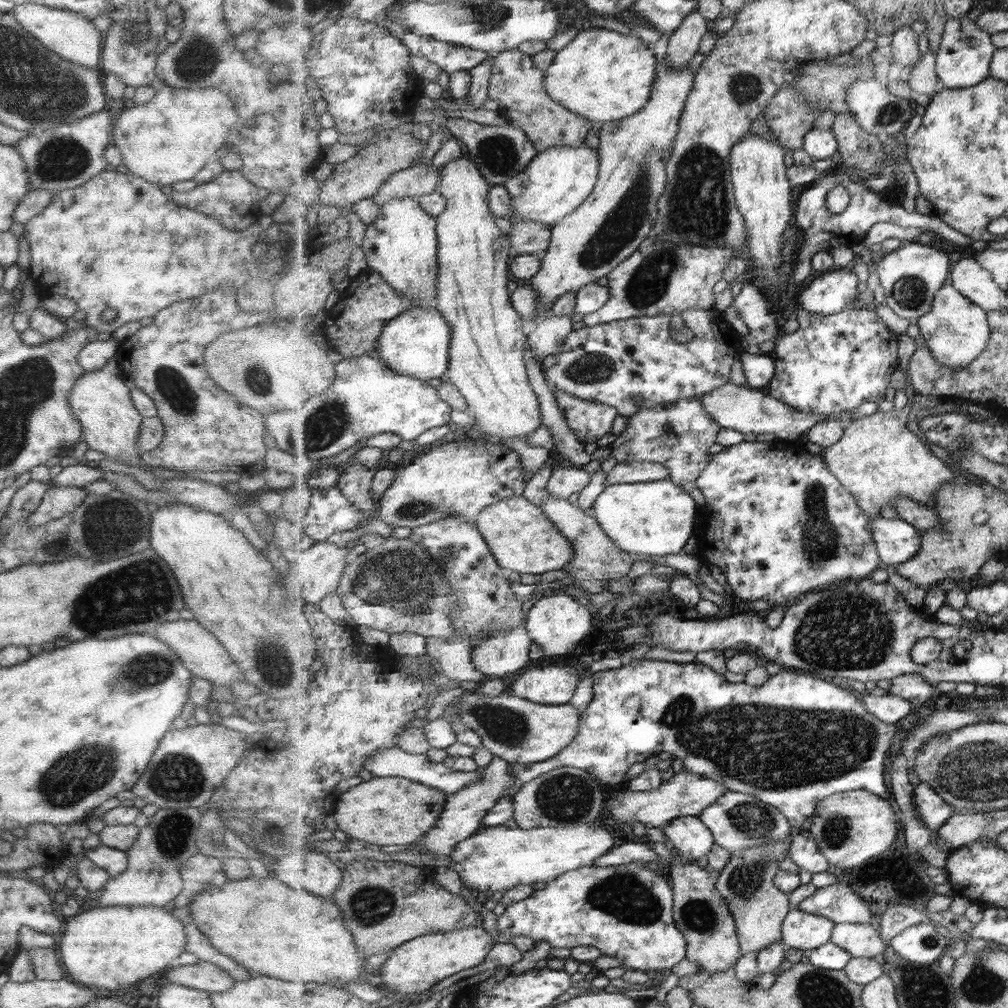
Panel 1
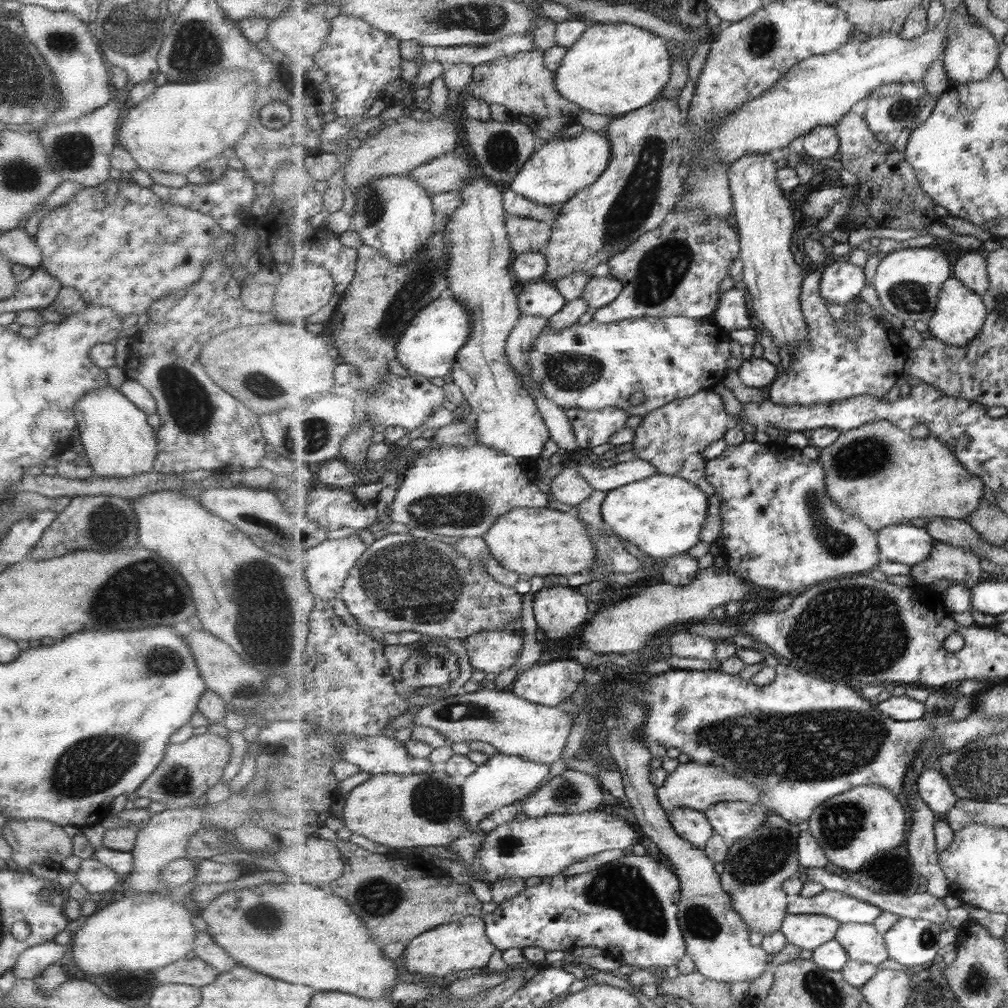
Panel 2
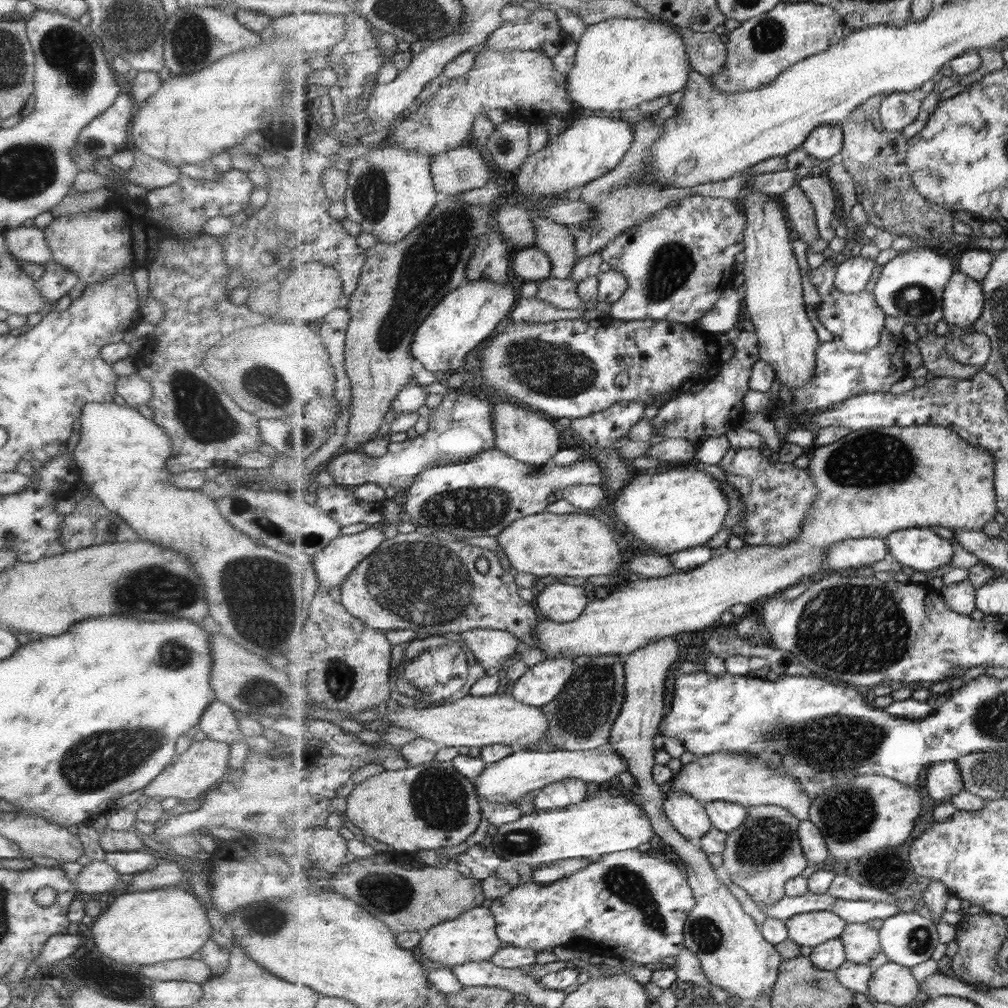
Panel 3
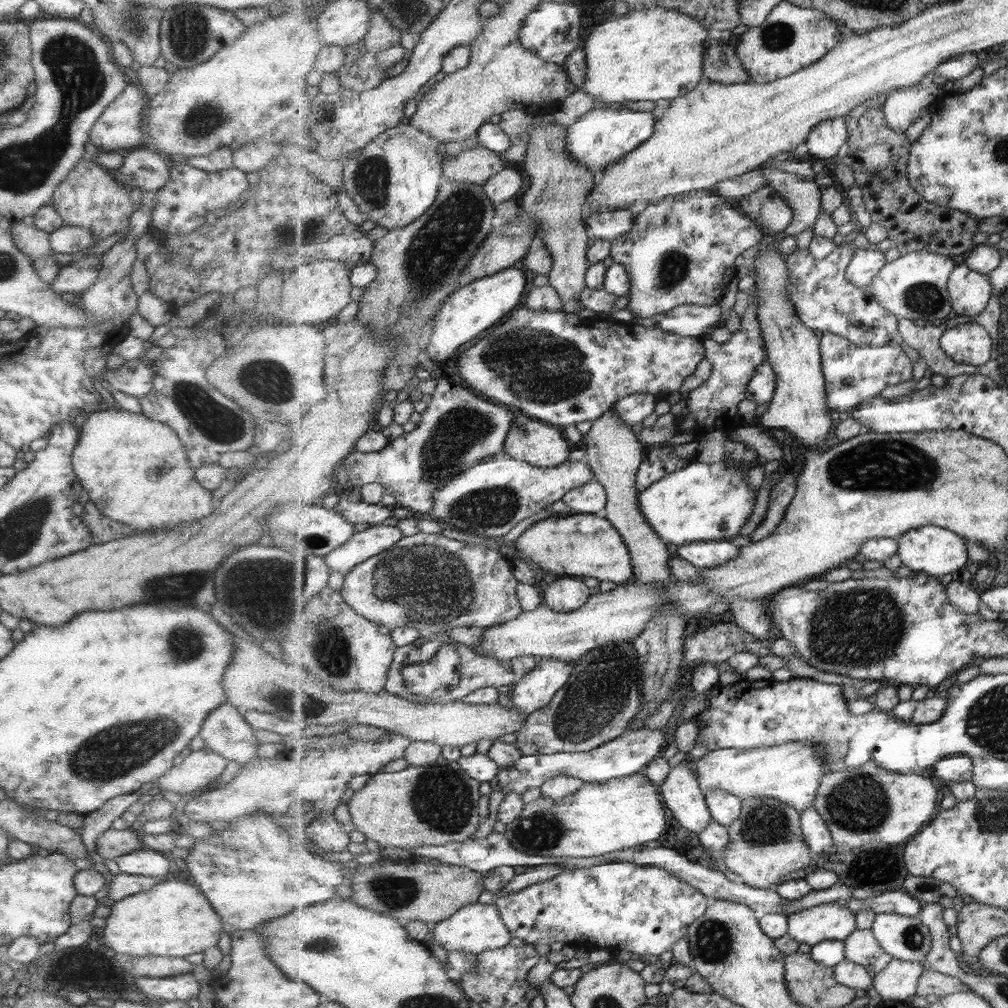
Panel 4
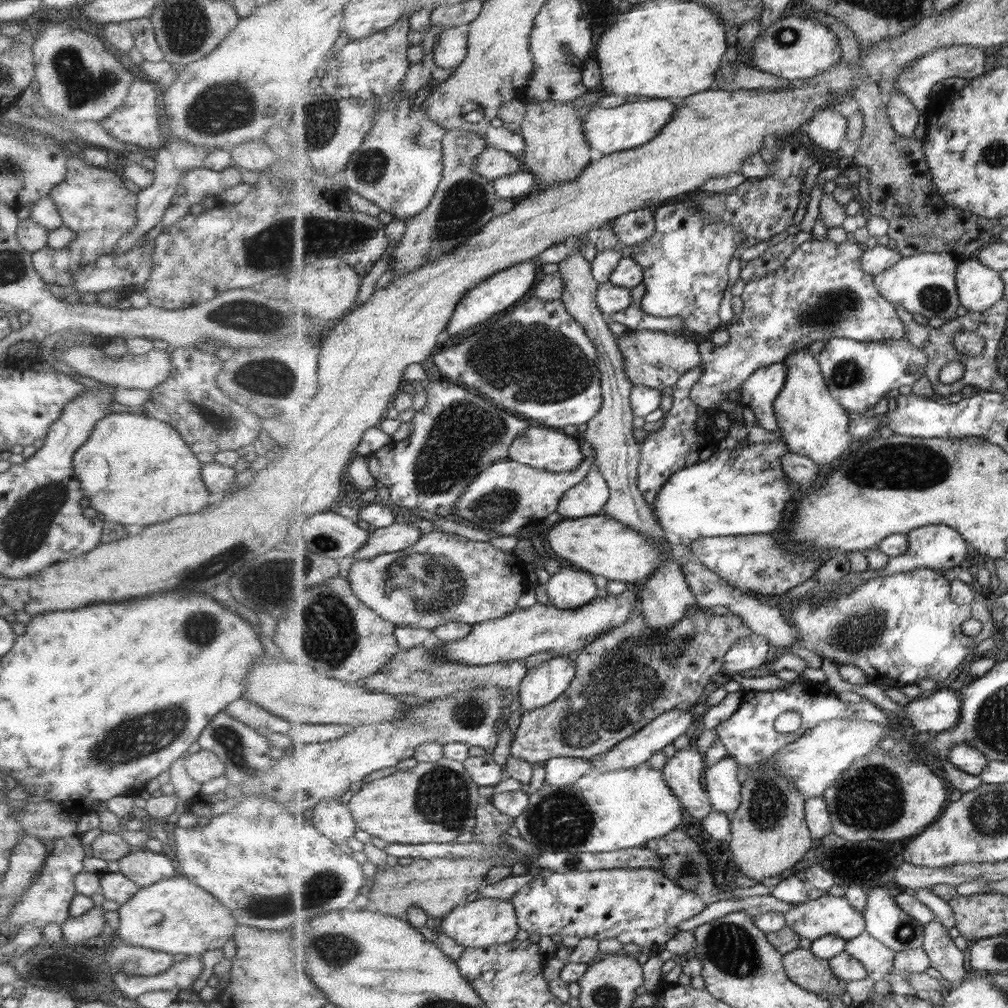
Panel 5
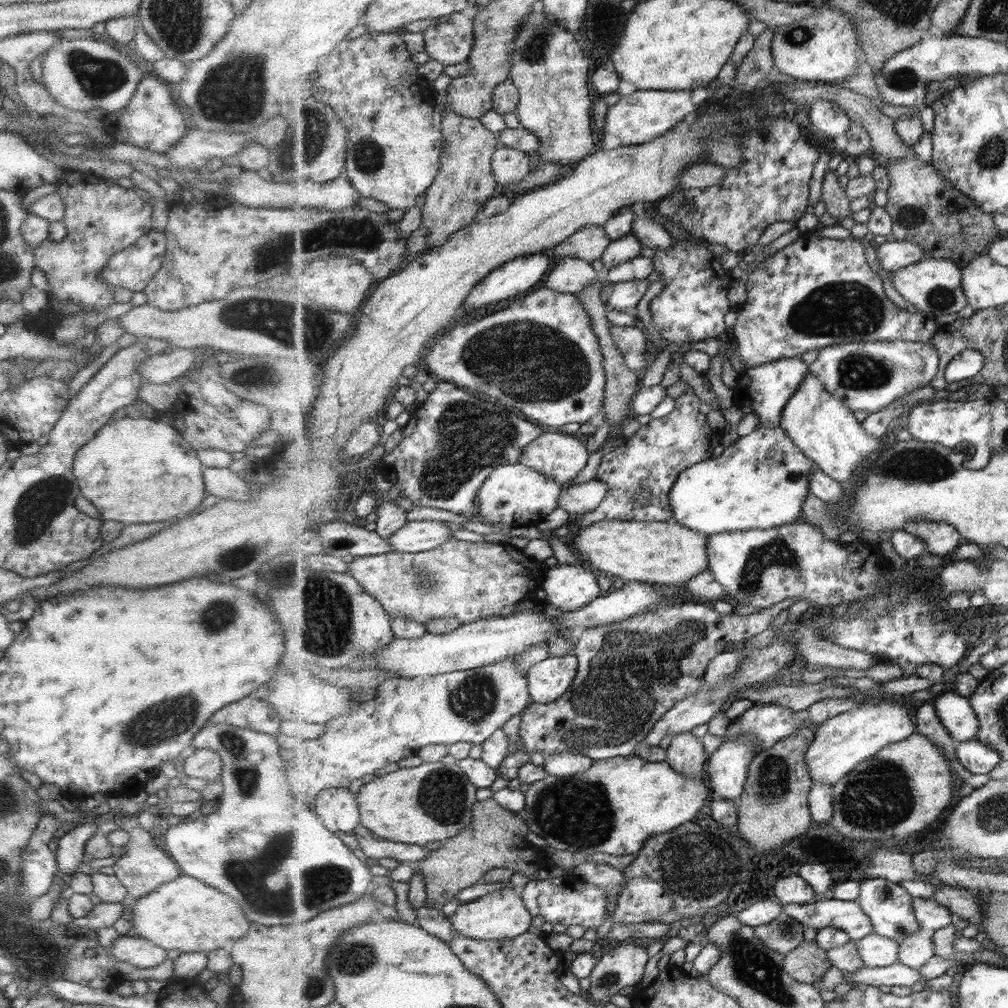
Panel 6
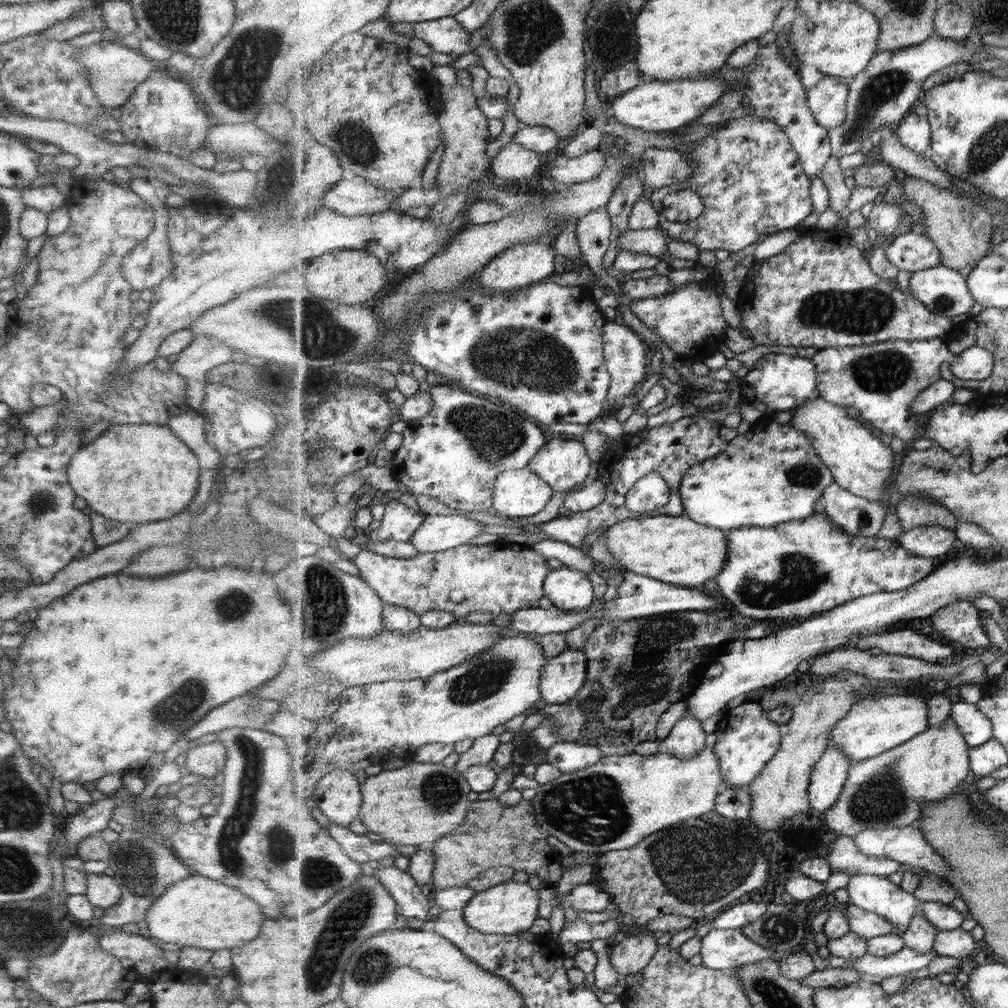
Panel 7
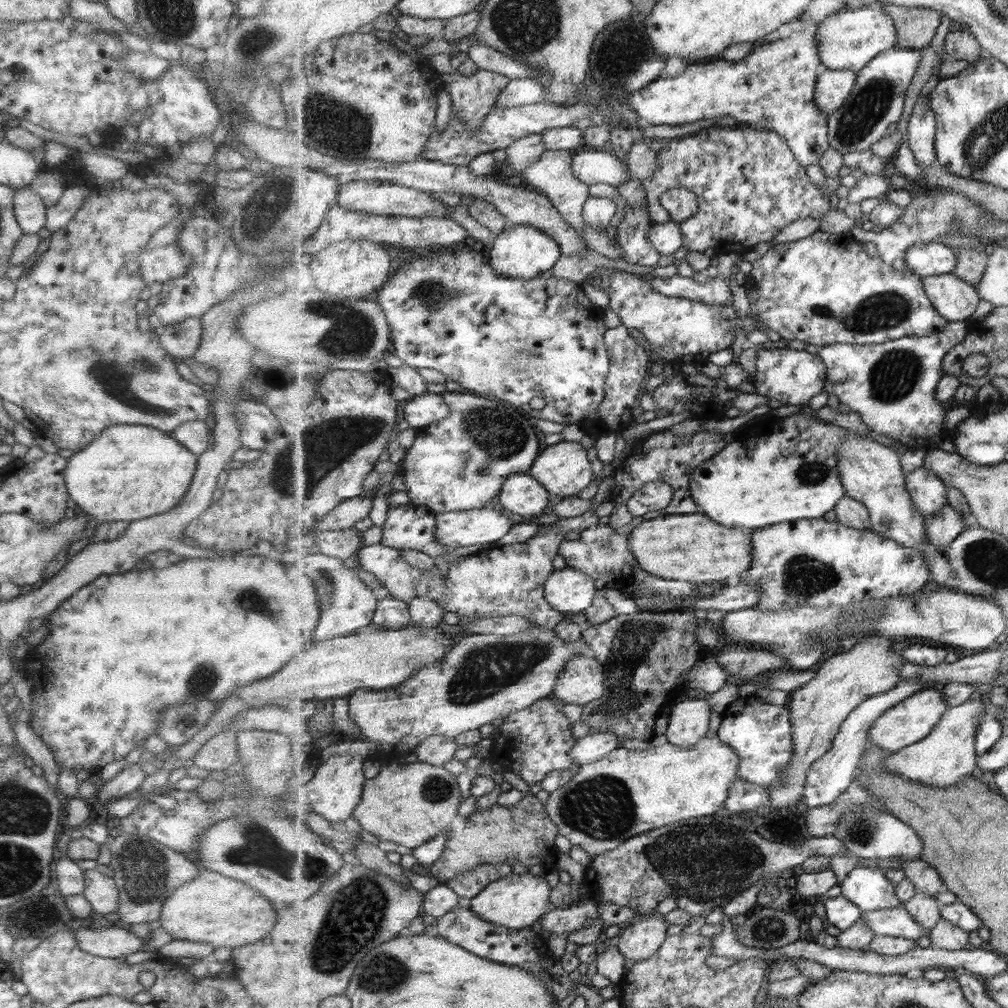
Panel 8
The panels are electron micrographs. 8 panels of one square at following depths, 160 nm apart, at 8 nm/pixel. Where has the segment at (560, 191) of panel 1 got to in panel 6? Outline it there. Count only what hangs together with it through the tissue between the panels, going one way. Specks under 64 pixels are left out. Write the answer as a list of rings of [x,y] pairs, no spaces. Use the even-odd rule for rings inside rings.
[[[639,90],[621,95],[620,100],[609,107],[603,135],[611,134],[623,140],[622,146],[644,144],[671,132],[681,120],[693,118],[697,104],[691,102],[692,90]]]

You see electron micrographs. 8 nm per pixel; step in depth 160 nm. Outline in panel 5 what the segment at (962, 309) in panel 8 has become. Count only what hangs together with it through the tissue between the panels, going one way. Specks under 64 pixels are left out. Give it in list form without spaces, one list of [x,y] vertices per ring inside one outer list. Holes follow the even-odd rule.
[[[925,253],[915,254],[915,256],[903,258],[899,264],[895,264],[892,268],[885,270],[874,276],[875,286],[879,292],[896,306],[903,306],[905,310],[911,314],[922,314],[928,318],[928,325],[934,328],[941,328],[945,324],[951,323],[958,318],[957,310],[961,308],[958,295],[958,283],[956,282],[956,274],[960,263],[952,254],[941,253]]]

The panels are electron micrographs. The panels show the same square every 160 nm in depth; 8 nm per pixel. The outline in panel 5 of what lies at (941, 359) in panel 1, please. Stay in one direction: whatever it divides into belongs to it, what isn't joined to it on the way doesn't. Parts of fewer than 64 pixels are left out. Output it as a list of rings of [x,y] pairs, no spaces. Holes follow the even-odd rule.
[[[976,258],[960,264],[956,282],[961,306],[968,312],[984,312],[1004,298],[1005,283],[1000,273]]]

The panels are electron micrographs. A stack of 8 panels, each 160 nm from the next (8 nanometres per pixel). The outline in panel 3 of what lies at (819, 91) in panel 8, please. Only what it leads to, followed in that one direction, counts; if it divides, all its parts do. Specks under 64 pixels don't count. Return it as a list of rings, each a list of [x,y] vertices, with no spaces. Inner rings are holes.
[[[821,125],[802,144],[805,152],[819,160],[829,160],[843,148],[841,125]]]

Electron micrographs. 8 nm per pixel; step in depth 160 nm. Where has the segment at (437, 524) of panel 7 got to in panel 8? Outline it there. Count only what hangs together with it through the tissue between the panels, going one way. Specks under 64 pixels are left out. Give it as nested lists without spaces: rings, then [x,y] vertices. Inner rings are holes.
[[[490,506],[461,512],[440,511],[437,519],[438,542],[452,548],[497,544],[515,525],[507,516]]]

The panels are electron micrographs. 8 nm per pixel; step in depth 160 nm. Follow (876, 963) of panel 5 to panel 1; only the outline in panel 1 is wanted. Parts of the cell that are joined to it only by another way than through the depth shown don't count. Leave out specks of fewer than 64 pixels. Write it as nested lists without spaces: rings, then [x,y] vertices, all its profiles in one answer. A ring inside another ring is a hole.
[[[874,923],[866,924],[836,924],[833,929],[832,941],[850,952],[852,958],[874,959],[889,948],[878,933]]]

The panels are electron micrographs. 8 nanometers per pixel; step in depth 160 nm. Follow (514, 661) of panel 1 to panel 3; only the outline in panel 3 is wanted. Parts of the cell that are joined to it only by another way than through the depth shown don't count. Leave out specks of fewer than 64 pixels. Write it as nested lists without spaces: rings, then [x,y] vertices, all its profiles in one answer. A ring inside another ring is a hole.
[[[475,629],[460,634],[475,658],[485,668],[501,666],[509,660],[509,656],[517,650],[520,639],[506,630]]]

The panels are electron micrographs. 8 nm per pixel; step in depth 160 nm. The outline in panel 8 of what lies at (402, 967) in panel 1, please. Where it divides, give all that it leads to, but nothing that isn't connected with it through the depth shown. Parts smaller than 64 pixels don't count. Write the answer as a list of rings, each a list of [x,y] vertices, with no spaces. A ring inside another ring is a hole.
[[[531,873],[512,874],[486,886],[482,893],[471,900],[470,909],[487,922],[511,929],[525,929],[533,926],[545,915],[545,906],[550,902],[552,888],[543,877]]]

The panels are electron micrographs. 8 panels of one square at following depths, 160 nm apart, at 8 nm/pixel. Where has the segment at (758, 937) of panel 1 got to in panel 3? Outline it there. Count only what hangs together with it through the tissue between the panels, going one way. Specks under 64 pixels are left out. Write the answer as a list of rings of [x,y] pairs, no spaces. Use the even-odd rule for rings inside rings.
[[[762,805],[747,808],[746,824],[734,832],[728,833],[726,849],[722,852],[722,864],[730,875],[729,879],[745,890],[750,898],[759,904],[775,904],[786,896],[786,884],[792,878],[803,874],[807,866],[811,866],[799,840],[799,827],[802,824],[789,810],[781,806]]]

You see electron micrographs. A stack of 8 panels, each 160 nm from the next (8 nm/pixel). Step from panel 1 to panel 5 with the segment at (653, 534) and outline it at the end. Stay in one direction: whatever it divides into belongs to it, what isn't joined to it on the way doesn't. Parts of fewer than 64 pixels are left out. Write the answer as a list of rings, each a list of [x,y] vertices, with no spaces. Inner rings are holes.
[[[778,432],[777,436],[780,436],[779,441],[761,441],[753,443],[743,443],[735,446],[730,446],[725,448],[723,451],[713,454],[706,461],[700,462],[700,464],[689,466],[679,470],[676,474],[673,474],[671,478],[660,488],[657,498],[654,502],[654,512],[656,512],[656,517],[658,521],[662,524],[663,528],[678,535],[682,540],[690,541],[691,543],[695,540],[701,538],[711,538],[711,537],[739,537],[739,536],[749,536],[751,534],[769,534],[773,530],[779,528],[779,524],[783,522],[783,512],[787,508],[787,504],[793,500],[793,491],[789,487],[789,482],[787,482],[787,473],[783,471],[783,463],[781,458],[784,454],[790,452],[788,444],[782,438],[782,435]]]

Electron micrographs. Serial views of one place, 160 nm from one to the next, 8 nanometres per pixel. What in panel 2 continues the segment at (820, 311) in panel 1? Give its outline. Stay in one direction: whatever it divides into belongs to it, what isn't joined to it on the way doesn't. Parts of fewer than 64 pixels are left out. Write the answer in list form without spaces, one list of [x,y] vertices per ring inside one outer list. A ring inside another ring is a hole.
[[[837,259],[825,269],[820,291],[825,300],[849,306],[867,283],[865,268],[859,268],[846,259]]]

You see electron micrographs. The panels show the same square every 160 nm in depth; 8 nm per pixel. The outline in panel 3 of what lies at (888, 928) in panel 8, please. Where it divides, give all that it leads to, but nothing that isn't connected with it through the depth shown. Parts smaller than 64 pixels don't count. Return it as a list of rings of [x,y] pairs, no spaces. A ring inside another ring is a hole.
[[[829,910],[798,914],[786,920],[789,938],[801,947],[817,947],[824,942],[839,939],[847,921]]]

